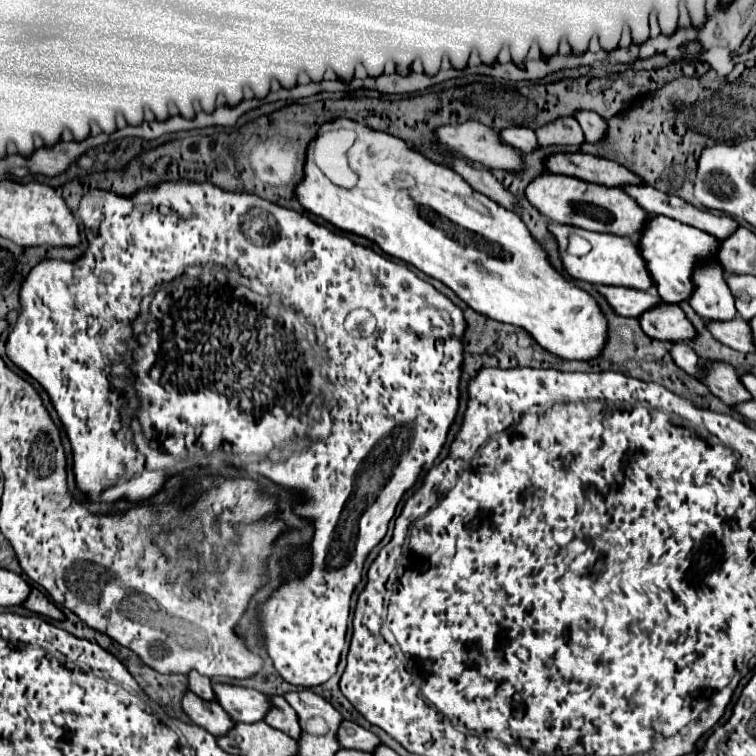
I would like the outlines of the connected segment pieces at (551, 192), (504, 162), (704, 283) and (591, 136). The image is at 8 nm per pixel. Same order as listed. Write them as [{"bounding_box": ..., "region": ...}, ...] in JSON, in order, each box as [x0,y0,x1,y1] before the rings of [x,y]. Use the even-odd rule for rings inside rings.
[{"bounding_box":[525,173,649,235],"region":[[[543,173],[535,177],[525,189],[525,199],[533,207],[537,207],[539,213],[545,215],[549,221],[567,223],[567,225],[575,225],[587,231],[597,231],[597,233],[637,235],[649,217],[649,213],[643,211],[627,193],[623,193],[623,189],[599,187],[597,183],[571,179],[567,175]]]},{"bounding_box":[435,121,521,169],"region":[[[465,121],[461,125],[443,125],[439,127],[439,131],[435,131],[435,135],[443,145],[451,147],[465,159],[481,163],[487,169],[521,169],[519,155],[509,145],[505,145],[493,129],[477,121]]]},{"bounding_box":[689,267,737,321],"region":[[[703,267],[703,271],[695,271],[695,291],[691,293],[689,305],[703,319],[727,321],[737,315],[721,267]]]},{"bounding_box":[575,111,607,143],"region":[[[577,111],[575,119],[581,125],[581,129],[585,133],[585,139],[591,141],[591,143],[599,141],[603,137],[605,129],[607,129],[605,119],[599,117],[599,115],[595,115],[595,111]]]}]

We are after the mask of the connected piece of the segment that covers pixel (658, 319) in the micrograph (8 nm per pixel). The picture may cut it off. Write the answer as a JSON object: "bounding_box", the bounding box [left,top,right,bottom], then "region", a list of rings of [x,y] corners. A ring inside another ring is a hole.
{"bounding_box":[639,303,695,343],"region":[[[659,303],[659,307],[653,307],[653,311],[643,311],[639,323],[649,337],[659,341],[677,343],[695,337],[695,329],[679,305]]]}

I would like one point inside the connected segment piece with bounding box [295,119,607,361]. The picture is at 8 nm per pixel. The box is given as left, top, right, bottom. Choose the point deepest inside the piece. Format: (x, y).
(441, 225)

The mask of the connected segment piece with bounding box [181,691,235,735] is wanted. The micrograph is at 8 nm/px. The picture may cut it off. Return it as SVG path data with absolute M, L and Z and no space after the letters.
M187 691L187 695L183 695L181 707L195 725L207 729L213 735L225 735L235 725L235 721L223 711L217 701L199 699L199 695L193 691Z

